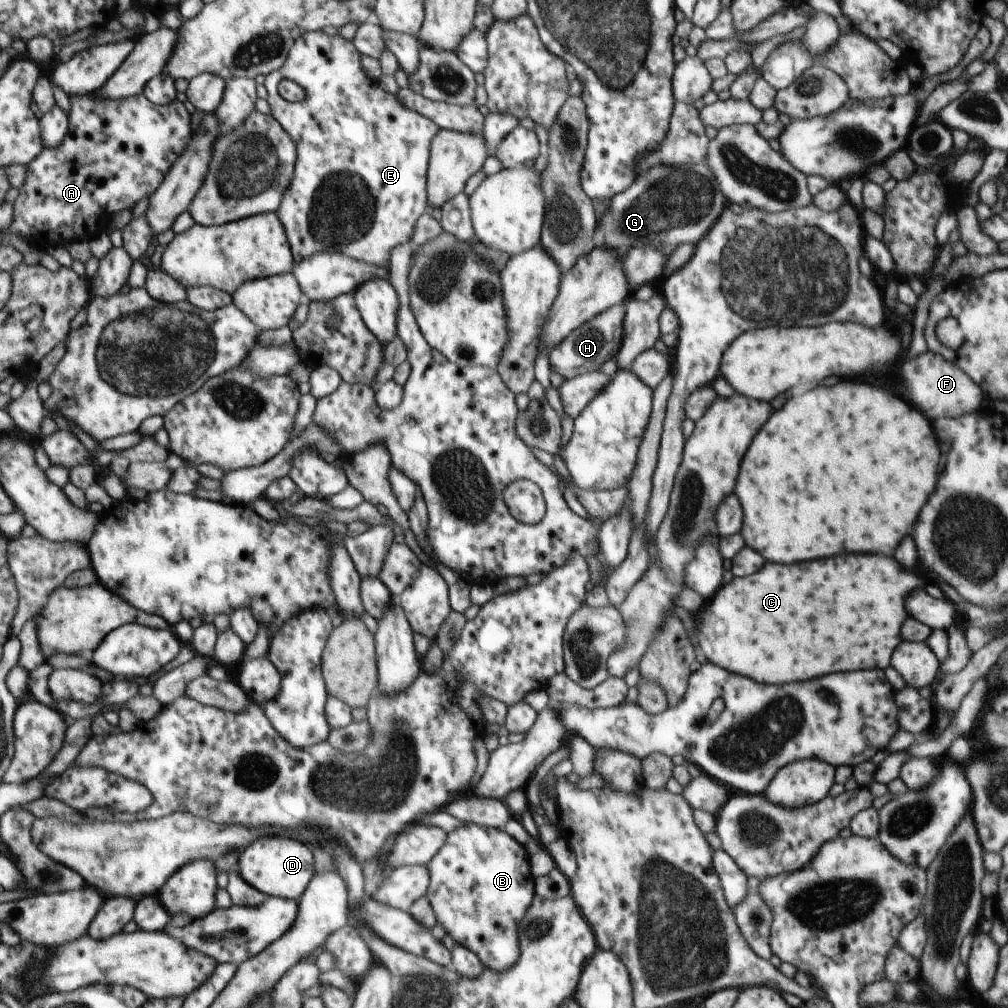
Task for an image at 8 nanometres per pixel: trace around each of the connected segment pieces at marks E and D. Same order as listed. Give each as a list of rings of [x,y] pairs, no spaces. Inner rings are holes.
[[[322,31],[309,32],[294,46],[293,53],[290,54],[286,66],[267,76],[265,84],[268,86],[268,90],[270,90],[268,102],[271,105],[272,114],[278,118],[282,126],[286,127],[286,130],[290,131],[294,140],[298,143],[299,160],[297,174],[293,180],[293,185],[285,194],[281,209],[278,211],[289,233],[289,239],[293,245],[297,264],[302,264],[302,262],[306,262],[306,258],[316,257],[320,253],[335,252],[347,254],[352,258],[356,258],[356,260],[368,262],[374,264],[374,266],[385,266],[392,260],[393,249],[396,249],[398,244],[412,242],[413,233],[416,232],[417,222],[426,213],[426,206],[428,206],[428,196],[426,196],[426,170],[428,170],[428,162],[431,161],[433,140],[441,132],[441,128],[433,119],[426,118],[425,115],[418,114],[418,111],[410,110],[410,107],[400,104],[400,100],[394,94],[388,94],[374,80],[370,80],[364,74],[362,66],[360,66],[360,54],[358,54],[356,43],[346,40],[346,38],[342,38],[339,35],[330,36],[330,34],[324,34]],[[284,79],[293,80],[301,85],[306,91],[306,98],[303,101],[297,102],[290,102],[284,99],[282,94],[280,94],[280,90],[278,90],[280,82]]]
[[[278,834],[278,836],[260,838],[249,849],[243,851],[238,868],[240,874],[244,876],[244,880],[248,880],[258,890],[269,896],[300,902],[317,873],[316,861],[317,856],[313,847],[309,847],[298,839],[290,838],[290,836]]]

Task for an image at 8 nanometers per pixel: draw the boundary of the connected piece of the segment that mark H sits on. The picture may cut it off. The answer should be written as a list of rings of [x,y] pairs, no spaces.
[[[626,302],[612,306],[573,330],[558,346],[550,349],[549,363],[552,372],[566,379],[584,376],[596,372],[607,360],[615,358],[623,342],[623,322],[626,314]]]

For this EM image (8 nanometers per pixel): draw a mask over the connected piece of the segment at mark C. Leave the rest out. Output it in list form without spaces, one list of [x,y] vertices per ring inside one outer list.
[[[842,554],[838,558],[826,558],[826,560],[816,560],[816,562],[808,562],[808,564],[806,562],[796,564],[796,570],[798,570],[796,572],[796,592],[800,592],[800,594],[794,594],[794,588],[792,588],[794,566],[772,564],[772,562],[766,562],[766,566],[762,566],[762,570],[758,574],[752,574],[752,576],[746,576],[746,578],[733,578],[732,582],[721,585],[721,588],[717,590],[714,596],[701,607],[701,613],[699,614],[700,628],[698,628],[697,646],[702,648],[707,662],[716,666],[722,666],[726,670],[732,670],[736,674],[746,674],[748,678],[754,678],[756,682],[766,682],[766,684],[784,684],[784,682],[790,682],[790,680],[792,682],[794,680],[810,680],[810,678],[826,676],[830,672],[884,670],[891,666],[892,653],[903,641],[900,634],[902,624],[909,617],[909,612],[906,612],[906,598],[910,598],[910,594],[923,587],[920,572],[910,572],[900,562],[896,562],[894,558],[888,558],[888,556],[882,556],[882,554],[874,554],[874,556]]]

